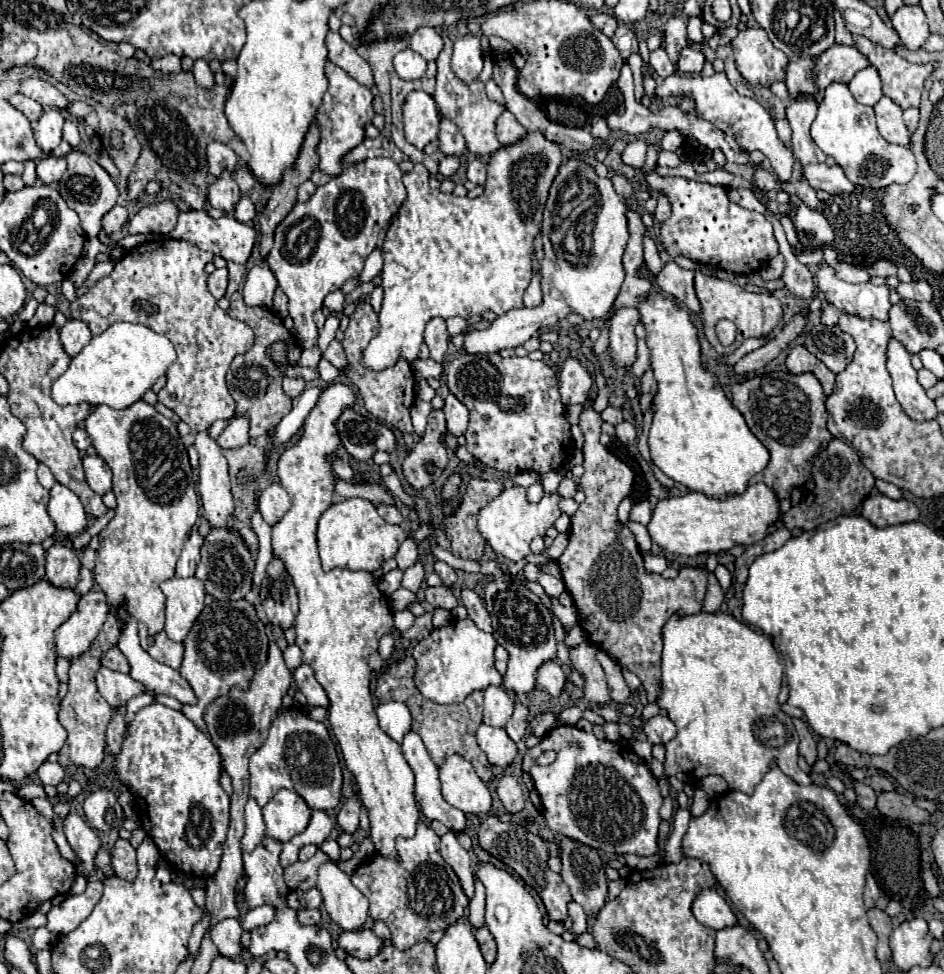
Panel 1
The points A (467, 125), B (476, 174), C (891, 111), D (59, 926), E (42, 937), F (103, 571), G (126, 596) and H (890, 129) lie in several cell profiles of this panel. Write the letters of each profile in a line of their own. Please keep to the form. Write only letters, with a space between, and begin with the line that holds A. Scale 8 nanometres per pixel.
A
B
C H
D
E
F G

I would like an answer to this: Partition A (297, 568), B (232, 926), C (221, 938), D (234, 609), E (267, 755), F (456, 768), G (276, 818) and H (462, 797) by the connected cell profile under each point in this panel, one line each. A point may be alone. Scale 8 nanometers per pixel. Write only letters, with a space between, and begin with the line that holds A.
A
B C
D
E
F H
G

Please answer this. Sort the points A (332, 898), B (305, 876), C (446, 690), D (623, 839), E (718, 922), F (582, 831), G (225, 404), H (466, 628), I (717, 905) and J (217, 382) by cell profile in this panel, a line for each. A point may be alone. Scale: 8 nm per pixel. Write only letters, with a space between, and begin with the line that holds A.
A
B
C H
D F
E I
G J

